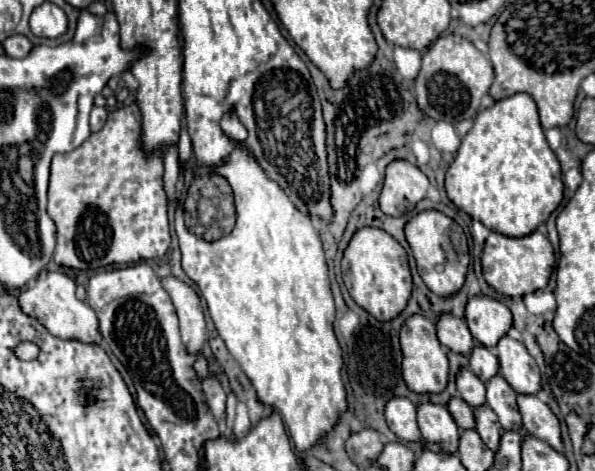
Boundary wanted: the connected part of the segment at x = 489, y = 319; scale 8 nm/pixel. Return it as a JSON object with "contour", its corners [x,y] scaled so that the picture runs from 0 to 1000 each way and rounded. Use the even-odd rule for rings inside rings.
{"contour":[[[800,626],[790,631],[783,648],[783,686],[793,715],[807,732],[827,741],[834,737],[834,724],[840,724],[840,715],[847,715],[861,694],[861,665],[847,643]]]}

